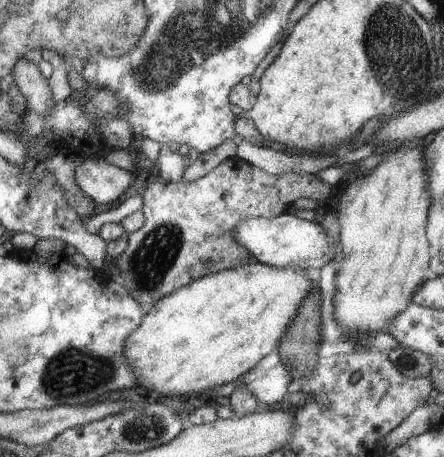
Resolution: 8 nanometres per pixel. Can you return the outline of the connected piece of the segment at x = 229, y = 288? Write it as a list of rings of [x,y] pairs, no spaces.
[[[254,261],[237,269],[227,269],[205,276],[193,284],[176,290],[151,306],[139,328],[127,338],[125,356],[133,366],[139,386],[160,395],[189,396],[211,392],[219,386],[239,380],[266,356],[278,350],[301,310],[301,304],[313,292],[315,280],[301,266],[275,266]]]

